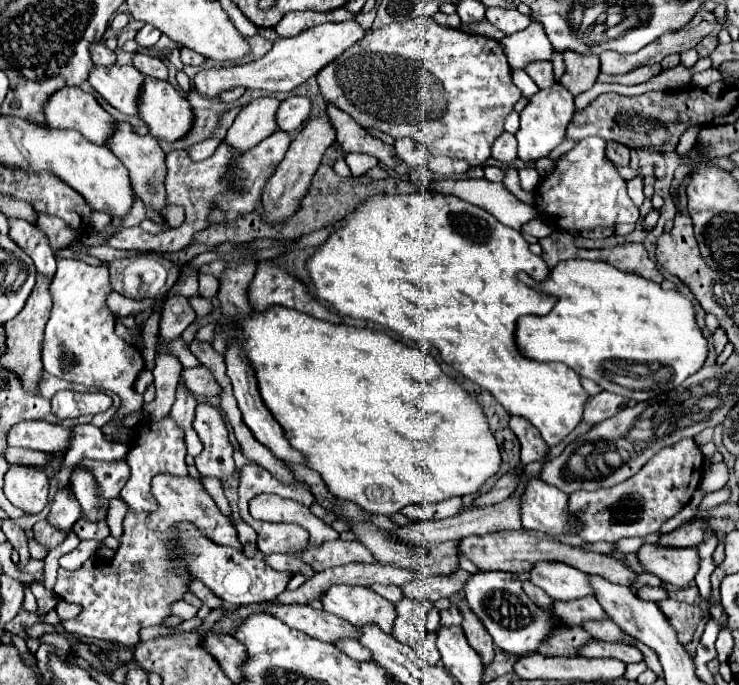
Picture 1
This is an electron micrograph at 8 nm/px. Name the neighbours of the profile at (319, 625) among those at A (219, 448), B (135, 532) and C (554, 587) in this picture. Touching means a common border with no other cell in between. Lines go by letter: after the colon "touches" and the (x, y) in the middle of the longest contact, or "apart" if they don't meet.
A: apart
B: apart
C: apart

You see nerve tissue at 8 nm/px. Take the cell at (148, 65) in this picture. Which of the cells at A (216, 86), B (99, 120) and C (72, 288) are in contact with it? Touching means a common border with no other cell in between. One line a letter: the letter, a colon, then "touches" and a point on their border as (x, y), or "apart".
A: apart
B: apart
C: apart

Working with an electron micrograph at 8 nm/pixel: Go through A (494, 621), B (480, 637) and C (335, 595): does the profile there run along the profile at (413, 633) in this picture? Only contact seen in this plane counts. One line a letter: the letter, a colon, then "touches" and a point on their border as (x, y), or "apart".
A: apart
B: apart
C: touches (394, 619)

